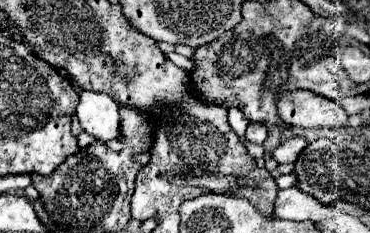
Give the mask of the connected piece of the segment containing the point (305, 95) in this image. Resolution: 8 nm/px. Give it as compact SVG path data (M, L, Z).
M291 90L285 94L277 94L277 112L281 118L285 118L287 124L301 128L347 124L347 114L337 102L321 98L309 90Z

